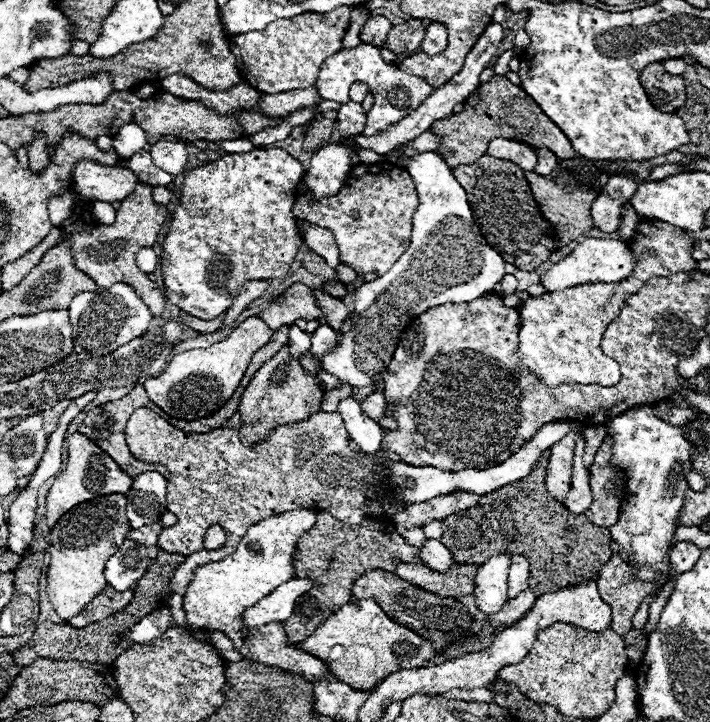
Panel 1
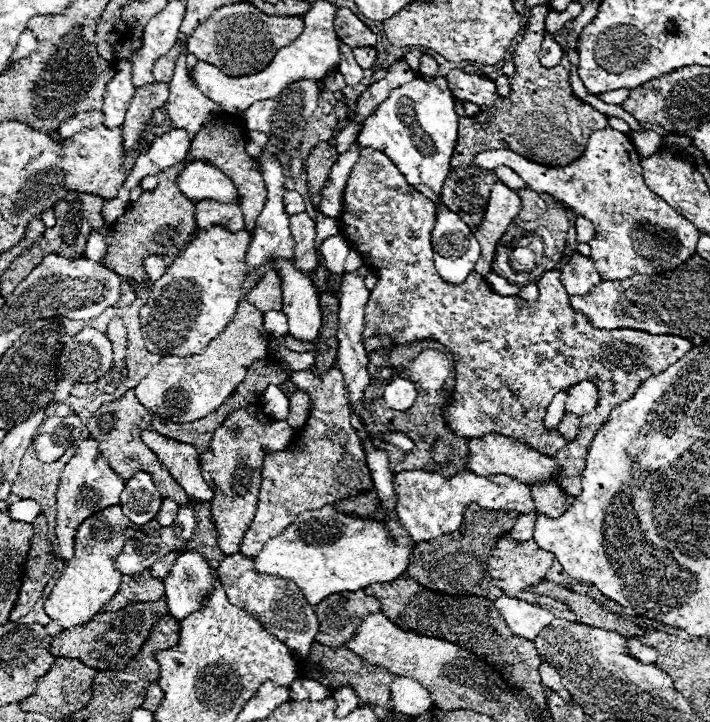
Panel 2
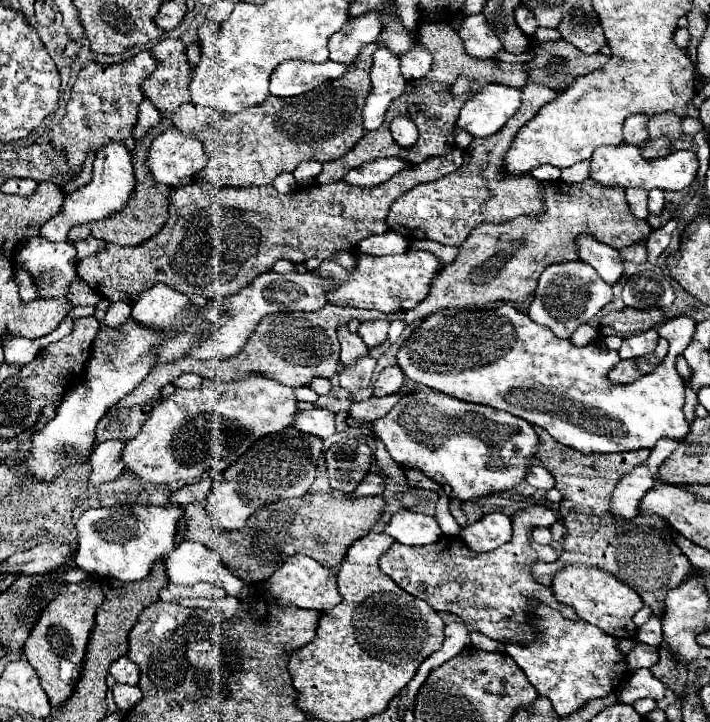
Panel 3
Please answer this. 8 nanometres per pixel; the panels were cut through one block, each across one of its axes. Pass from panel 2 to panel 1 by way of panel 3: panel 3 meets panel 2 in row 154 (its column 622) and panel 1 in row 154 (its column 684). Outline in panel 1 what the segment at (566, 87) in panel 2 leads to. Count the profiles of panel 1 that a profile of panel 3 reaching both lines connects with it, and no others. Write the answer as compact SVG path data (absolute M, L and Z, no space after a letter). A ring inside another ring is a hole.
M492 76L490 82L480 84L474 90L474 94L466 98L462 112L450 114L450 118L434 122L430 132L442 138L436 154L440 154L450 168L476 162L480 156L486 154L490 140L500 136L522 140L534 148L554 150L554 154L558 154L558 158L562 160L578 156L570 146L570 142L566 140L566 136L562 134L562 130L558 130L558 126L554 126L554 122L546 118L546 114L538 108L538 104L520 86L512 84L506 76Z

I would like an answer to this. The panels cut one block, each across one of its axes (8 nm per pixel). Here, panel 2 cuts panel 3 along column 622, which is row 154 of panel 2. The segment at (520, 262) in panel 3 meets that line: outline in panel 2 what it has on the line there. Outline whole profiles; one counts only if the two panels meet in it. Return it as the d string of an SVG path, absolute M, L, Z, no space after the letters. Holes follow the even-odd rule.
M218 114L212 120L206 120L202 130L198 132L198 136L192 142L192 152L188 152L188 158L182 166L186 166L188 162L196 162L196 160L206 160L210 164L214 164L227 175L235 184L238 192L242 197L241 209L244 214L245 230L252 232L255 228L256 218L264 208L266 202L266 188L264 188L264 180L262 174L254 168L254 160L246 154L244 146L246 146L246 128L242 124L242 118L236 114Z

